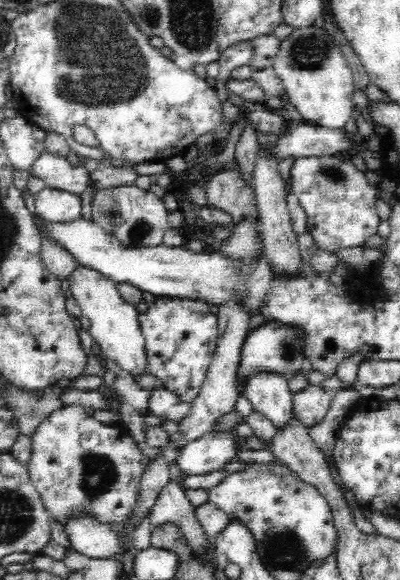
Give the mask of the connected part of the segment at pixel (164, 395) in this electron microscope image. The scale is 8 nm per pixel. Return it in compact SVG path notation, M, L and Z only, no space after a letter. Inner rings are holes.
M163 386L150 392L149 412L163 420L172 420L179 424L189 411L189 402L183 402L175 393Z

